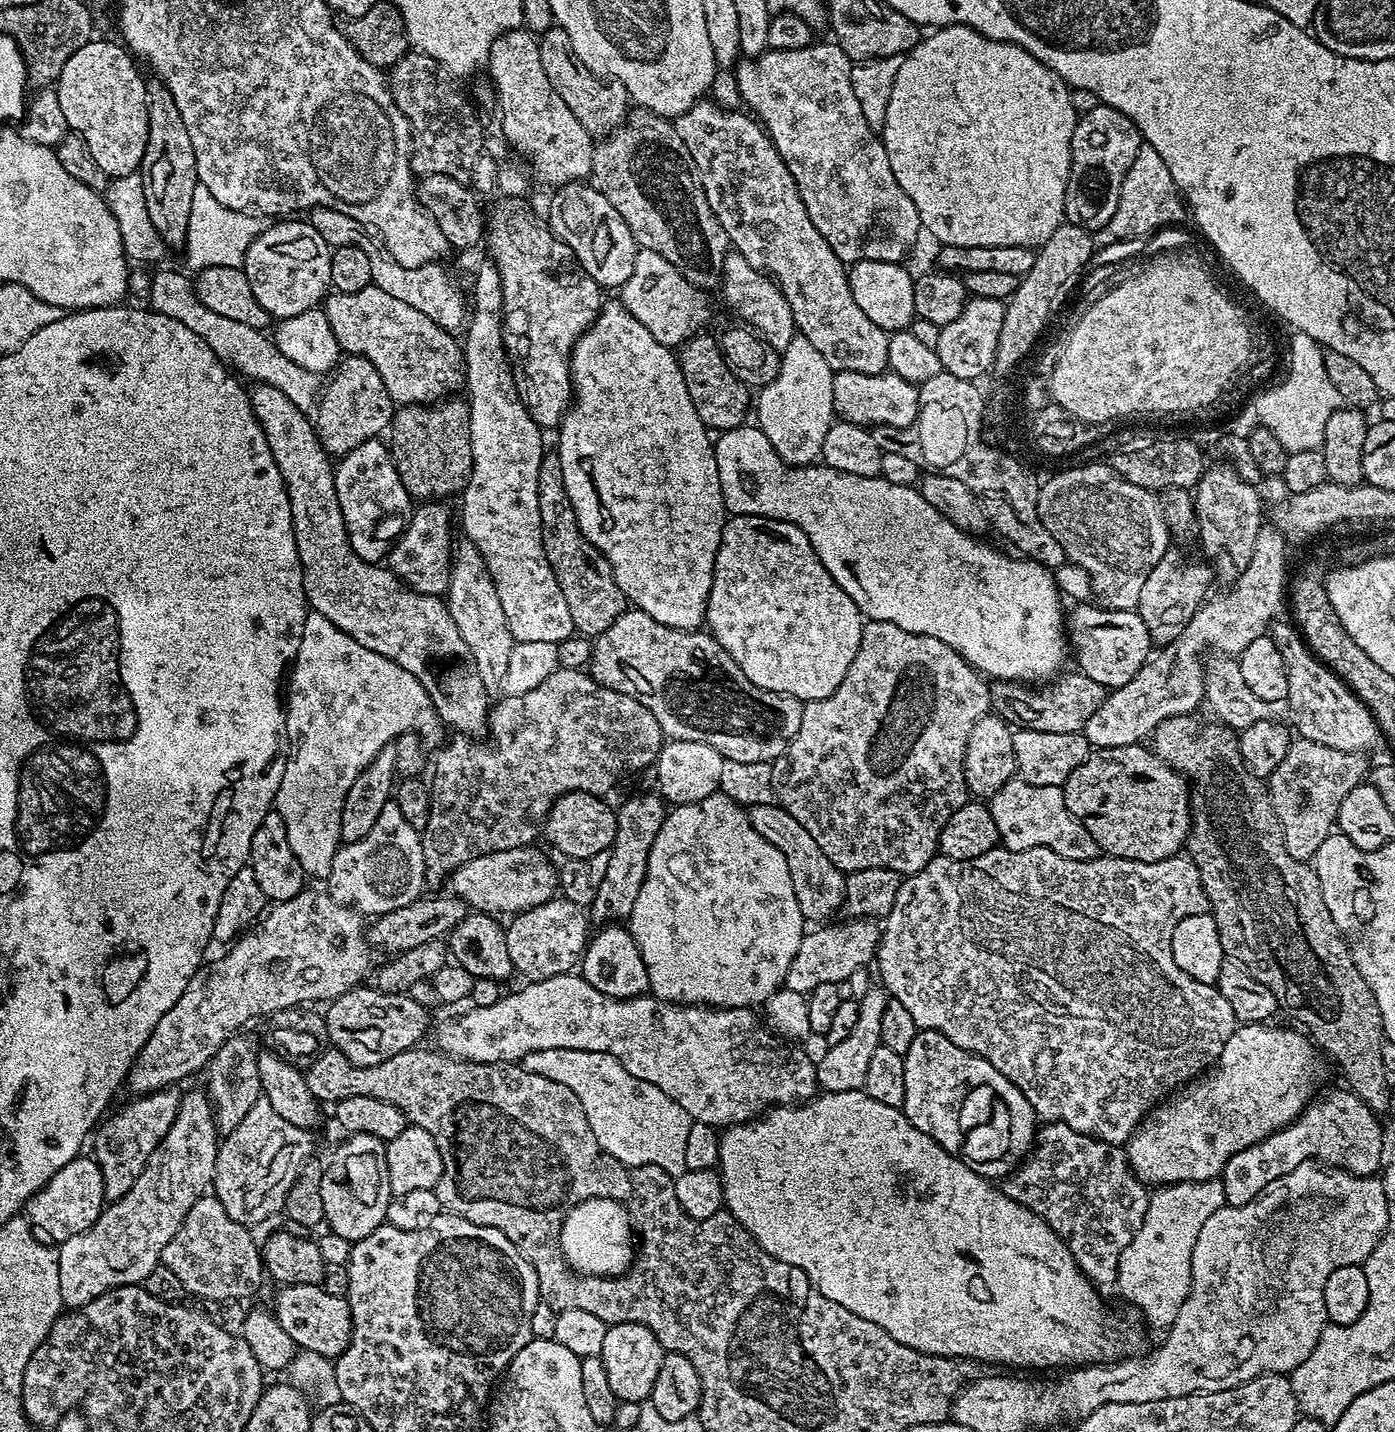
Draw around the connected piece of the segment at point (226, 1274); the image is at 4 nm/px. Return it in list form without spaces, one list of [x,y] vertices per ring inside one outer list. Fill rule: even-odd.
[[[205,1194],[201,1196],[198,1202],[194,1202],[194,1206],[190,1206],[190,1214],[186,1214],[186,1218],[182,1222],[182,1226],[178,1226],[178,1234],[174,1234],[174,1238],[170,1238],[170,1242],[166,1242],[166,1250],[162,1261],[163,1267],[168,1267],[172,1271],[172,1276],[185,1288],[188,1292],[193,1292],[196,1296],[201,1296],[204,1300],[240,1300],[243,1296],[248,1296],[260,1284],[260,1276],[265,1275],[264,1262],[261,1259],[261,1245],[258,1243],[255,1235],[245,1225],[234,1222],[234,1218],[230,1218],[230,1214],[226,1214],[226,1210],[222,1210],[222,1202],[216,1200],[215,1195]]]

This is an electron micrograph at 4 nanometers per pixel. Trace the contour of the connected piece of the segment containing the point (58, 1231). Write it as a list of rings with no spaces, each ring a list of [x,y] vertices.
[[[81,1154],[66,1162],[66,1166],[62,1166],[62,1170],[58,1170],[58,1174],[54,1174],[54,1178],[50,1178],[46,1186],[42,1186],[42,1190],[38,1190],[28,1199],[26,1215],[37,1233],[45,1237],[53,1236],[48,1238],[62,1242],[94,1226],[105,1207],[102,1170],[91,1155]]]

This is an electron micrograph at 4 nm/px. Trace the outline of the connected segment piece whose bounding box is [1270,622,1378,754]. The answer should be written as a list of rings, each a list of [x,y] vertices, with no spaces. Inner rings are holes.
[[[1273,623],[1270,635],[1286,662],[1288,671],[1286,707],[1292,711],[1291,727],[1303,739],[1310,742],[1322,742],[1322,746],[1334,746],[1334,750],[1367,753],[1367,748],[1376,738],[1378,740],[1377,724],[1371,710],[1331,668],[1313,655],[1303,636],[1291,623],[1288,623],[1289,625],[1280,623]]]

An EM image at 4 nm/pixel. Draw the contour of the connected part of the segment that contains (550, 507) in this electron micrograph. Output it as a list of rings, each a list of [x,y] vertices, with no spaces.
[[[546,454],[542,466],[538,466],[538,514],[542,518],[542,542],[546,558],[562,586],[562,598],[570,606],[572,627],[583,637],[595,638],[626,611],[626,601],[610,566],[596,547],[584,537],[570,506],[570,494],[566,494],[566,481],[562,478],[562,462],[559,455]]]

